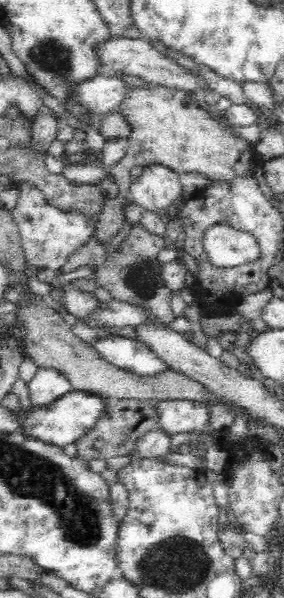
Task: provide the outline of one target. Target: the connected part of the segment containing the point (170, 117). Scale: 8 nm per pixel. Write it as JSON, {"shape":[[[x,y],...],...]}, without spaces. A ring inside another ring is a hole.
{"shape":[[[150,86],[148,89],[134,87],[128,92],[128,98],[119,105],[118,110],[128,115],[132,132],[127,138],[129,147],[126,156],[108,167],[114,175],[118,194],[115,198],[105,200],[97,216],[94,230],[97,245],[103,247],[111,242],[123,226],[123,207],[132,184],[130,169],[134,166],[144,168],[157,164],[178,175],[198,174],[212,183],[234,183],[238,179],[254,178],[258,160],[260,164],[266,164],[267,160],[259,154],[255,145],[224,127],[223,123],[216,121],[210,112],[202,109],[195,101],[187,101],[189,95],[161,86]]]}

